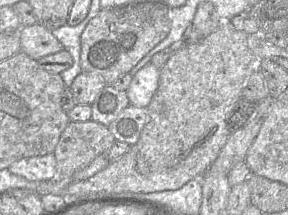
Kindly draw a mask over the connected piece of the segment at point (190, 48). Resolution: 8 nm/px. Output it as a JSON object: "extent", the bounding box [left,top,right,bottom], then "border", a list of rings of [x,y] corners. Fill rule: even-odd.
{"extent":[65,21,257,197],"border":[[[222,21],[214,32],[200,41],[181,42],[175,46],[169,60],[160,69],[158,89],[147,106],[148,121],[137,143],[131,146],[128,153],[110,162],[92,177],[67,181],[65,197],[177,190],[190,180],[201,178],[217,159],[231,133],[229,117],[243,98],[243,86],[257,64],[248,46],[248,37],[246,33],[237,30],[231,21]]]}

